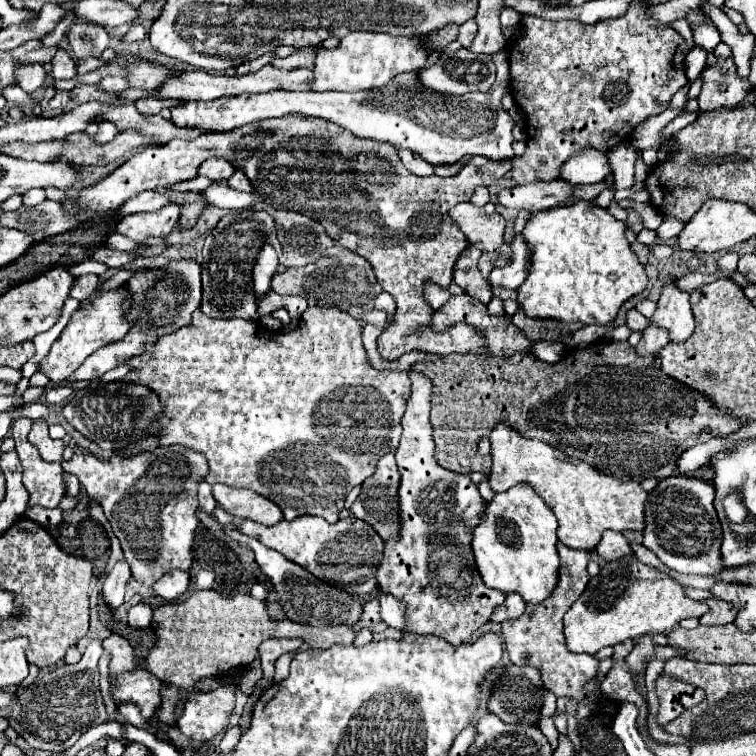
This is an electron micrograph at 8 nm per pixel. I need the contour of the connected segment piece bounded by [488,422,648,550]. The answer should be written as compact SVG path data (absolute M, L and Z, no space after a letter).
M498 422L490 434L490 442L492 472L488 476L488 482L492 490L504 492L518 482L528 482L558 518L558 540L562 544L570 548L594 550L606 528L618 532L642 530L644 502L648 492L644 492L638 482L624 482L616 476L598 472L584 460L572 458L558 448L552 448L540 440L524 438L508 424Z

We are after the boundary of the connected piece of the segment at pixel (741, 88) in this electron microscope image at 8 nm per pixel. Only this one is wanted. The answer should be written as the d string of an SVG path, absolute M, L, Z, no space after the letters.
M716 58L716 64L706 64L700 72L702 92L698 96L700 112L712 112L718 108L736 108L754 92L748 78L738 76L732 58Z

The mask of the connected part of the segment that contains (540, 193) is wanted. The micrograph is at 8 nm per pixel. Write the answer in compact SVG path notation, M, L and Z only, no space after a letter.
M556 178L550 182L534 182L528 186L516 186L510 190L502 190L498 202L508 208L518 210L544 210L556 206L558 202L566 202L578 184L570 184L564 178Z

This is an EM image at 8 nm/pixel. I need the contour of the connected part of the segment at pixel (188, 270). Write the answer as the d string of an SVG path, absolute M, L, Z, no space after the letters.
M172 260L158 270L136 270L124 286L134 302L128 310L132 328L120 342L108 344L106 348L94 352L70 378L64 380L66 384L82 380L98 380L108 370L126 364L134 356L142 356L148 350L148 344L154 344L158 338L188 326L192 320L192 312L200 306L200 294L202 294L200 264L196 260Z

